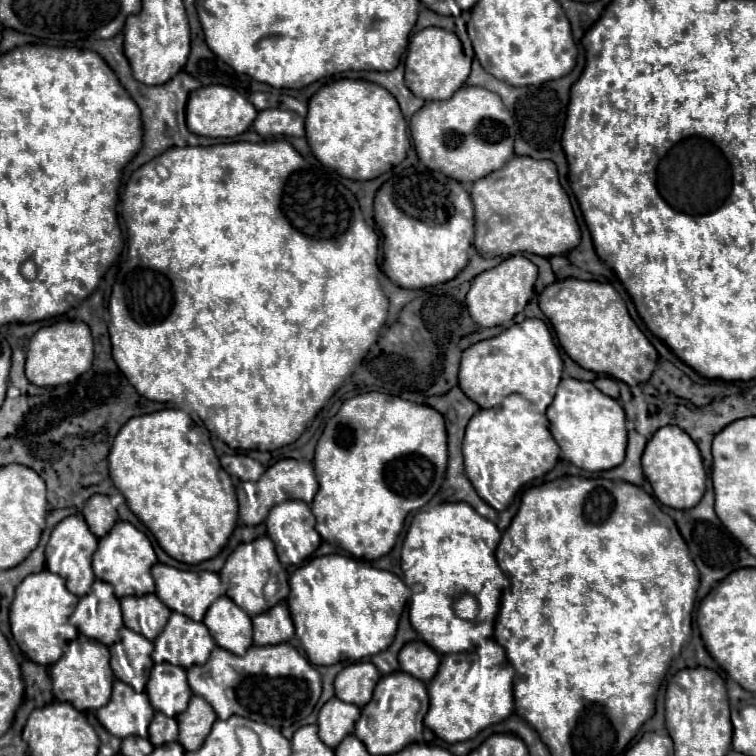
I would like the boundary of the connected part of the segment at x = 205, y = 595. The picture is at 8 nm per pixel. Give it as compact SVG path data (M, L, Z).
M154 564L152 568L152 576L156 582L156 596L174 612L182 612L186 616L190 616L192 620L202 620L206 610L210 608L210 604L226 594L226 584L220 580L220 576L216 572L210 570L202 570L202 572L190 572L190 570L178 570L166 564Z

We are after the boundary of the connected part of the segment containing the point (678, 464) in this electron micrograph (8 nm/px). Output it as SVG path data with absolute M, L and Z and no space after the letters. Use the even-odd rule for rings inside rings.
M666 426L658 428L658 432L652 434L648 440L644 454L642 454L642 470L648 482L652 484L652 490L656 498L670 508L686 510L698 504L698 500L704 496L706 490L706 470L702 466L702 456L694 444L694 440L678 426Z

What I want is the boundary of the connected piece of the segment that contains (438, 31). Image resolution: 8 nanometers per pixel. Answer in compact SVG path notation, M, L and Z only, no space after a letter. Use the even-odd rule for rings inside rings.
M424 28L410 38L410 48L405 60L405 83L414 96L422 100L446 100L468 78L472 58L466 56L454 32L442 28Z

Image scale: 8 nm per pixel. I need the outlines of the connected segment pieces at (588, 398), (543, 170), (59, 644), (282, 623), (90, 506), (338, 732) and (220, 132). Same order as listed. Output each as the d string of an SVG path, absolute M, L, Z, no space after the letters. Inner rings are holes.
M564 378L562 384L558 384L558 392L546 410L546 416L550 420L552 438L560 446L560 456L570 460L574 466L588 472L600 472L622 464L626 454L624 410L614 398L594 388L592 382Z
M514 156L504 168L476 180L470 190L476 208L474 246L482 258L530 252L544 258L568 254L580 242L580 228L552 160Z
M42 570L38 574L26 576L20 586L16 588L14 602L10 606L10 626L14 640L18 642L20 650L36 664L50 666L58 656L62 656L64 646L78 636L76 626L68 622L74 608L78 604L78 596L74 596L64 580L58 574Z
M280 602L268 612L254 616L252 624L254 624L254 644L258 646L280 644L294 636L294 624L290 620L286 602Z
M94 494L92 498L88 498L82 514L86 518L90 532L94 532L94 536L98 538L104 536L118 520L116 508L110 504L110 498L104 494Z
M330 698L318 714L318 736L330 748L336 748L344 736L354 732L354 724L360 716L360 708L346 704L338 698Z
M220 84L194 90L186 106L186 122L190 132L198 136L210 136L210 138L234 138L246 132L252 126L256 114L258 110L244 96L240 96L234 88L220 86Z

